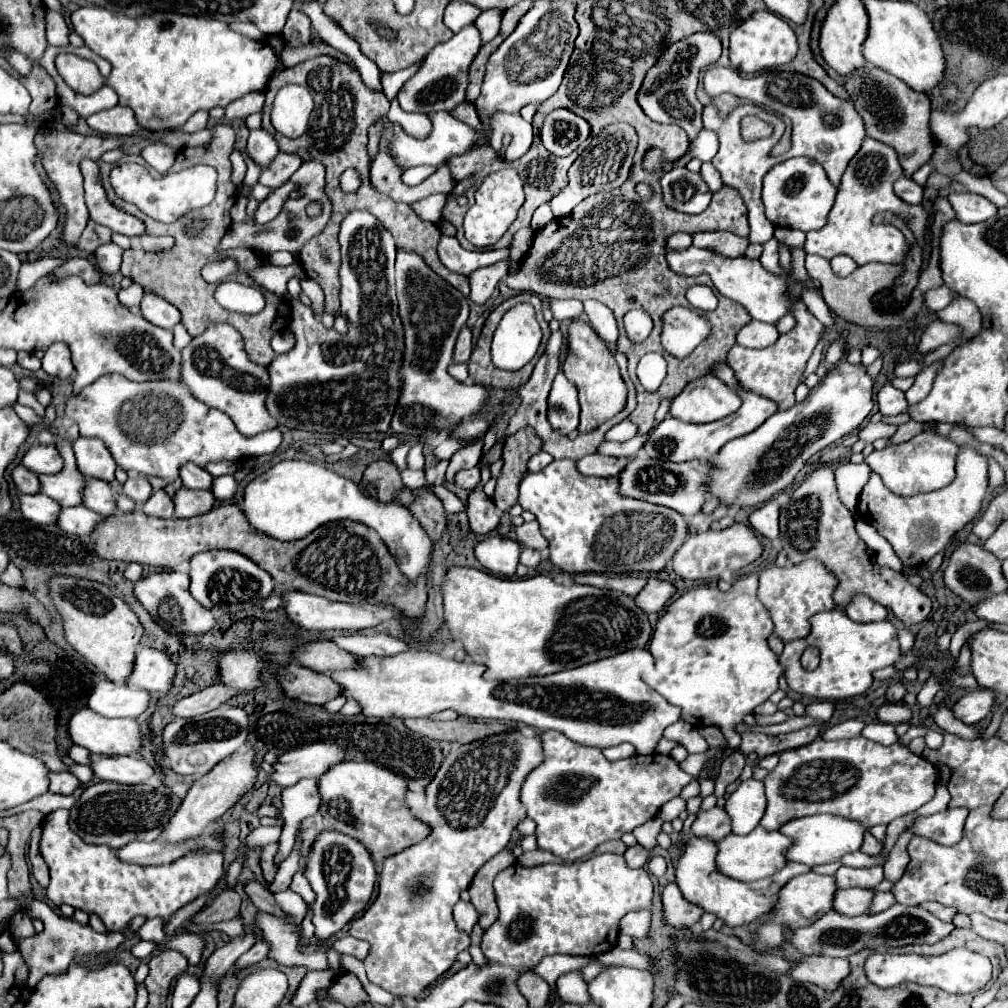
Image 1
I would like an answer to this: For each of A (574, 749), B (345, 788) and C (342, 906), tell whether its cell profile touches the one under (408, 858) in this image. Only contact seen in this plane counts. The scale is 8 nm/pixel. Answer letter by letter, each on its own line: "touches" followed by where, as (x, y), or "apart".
A: touches (527, 775)
B: touches (416, 842)
C: touches (358, 914)

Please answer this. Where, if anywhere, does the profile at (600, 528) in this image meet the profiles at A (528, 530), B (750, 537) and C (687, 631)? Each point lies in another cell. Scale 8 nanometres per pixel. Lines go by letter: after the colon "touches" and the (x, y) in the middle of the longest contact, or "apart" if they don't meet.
A: touches (542, 532)
B: touches (677, 549)
C: apart

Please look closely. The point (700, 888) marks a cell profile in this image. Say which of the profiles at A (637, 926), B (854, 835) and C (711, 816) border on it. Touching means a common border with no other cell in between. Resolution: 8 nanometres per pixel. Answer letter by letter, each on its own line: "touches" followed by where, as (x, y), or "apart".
A: apart
B: touches (800, 863)
C: touches (703, 838)

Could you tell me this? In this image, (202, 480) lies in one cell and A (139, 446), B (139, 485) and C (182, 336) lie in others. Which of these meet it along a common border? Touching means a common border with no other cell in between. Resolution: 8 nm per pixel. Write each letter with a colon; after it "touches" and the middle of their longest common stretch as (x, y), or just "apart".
A: touches (186, 464)
B: apart
C: apart

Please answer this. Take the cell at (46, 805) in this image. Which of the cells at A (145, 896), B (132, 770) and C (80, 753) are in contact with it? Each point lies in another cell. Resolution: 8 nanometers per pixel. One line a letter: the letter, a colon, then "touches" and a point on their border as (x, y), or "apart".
A: touches (56, 810)
B: apart
C: apart

